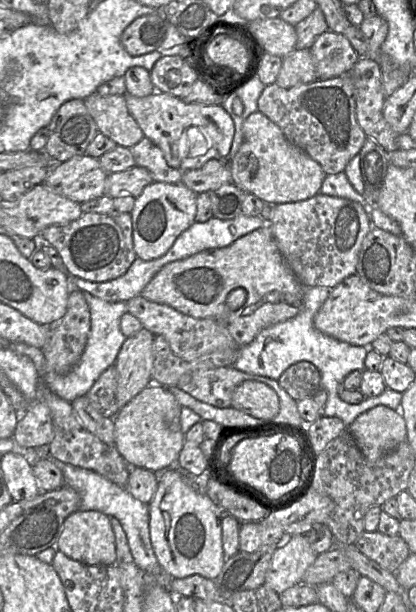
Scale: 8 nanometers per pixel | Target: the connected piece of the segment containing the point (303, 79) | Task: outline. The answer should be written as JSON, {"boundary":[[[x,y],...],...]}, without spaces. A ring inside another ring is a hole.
{"boundary":[[[295,49],[283,57],[276,84],[292,88],[317,80],[316,68],[310,49]]]}

